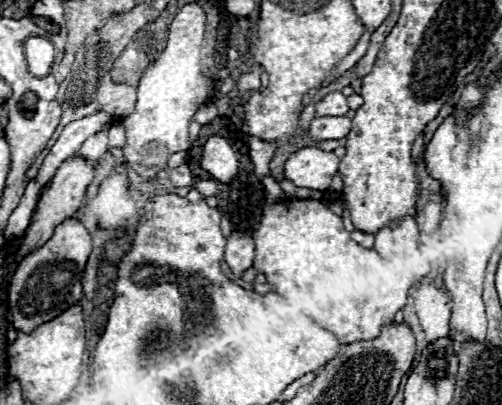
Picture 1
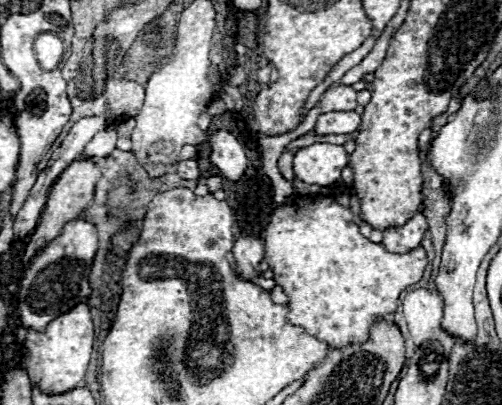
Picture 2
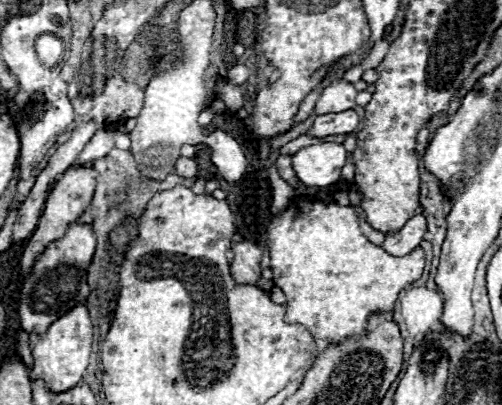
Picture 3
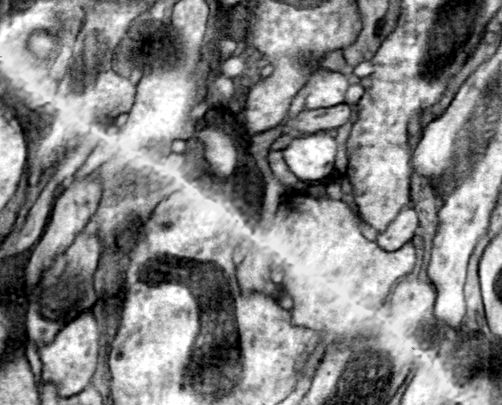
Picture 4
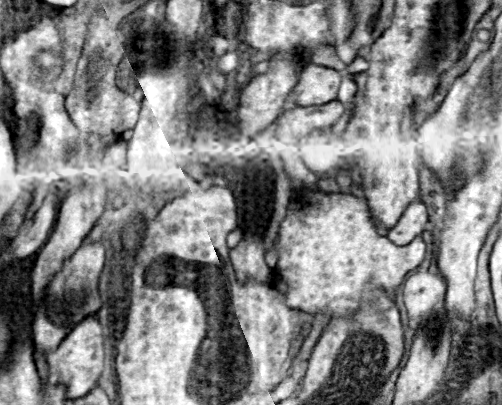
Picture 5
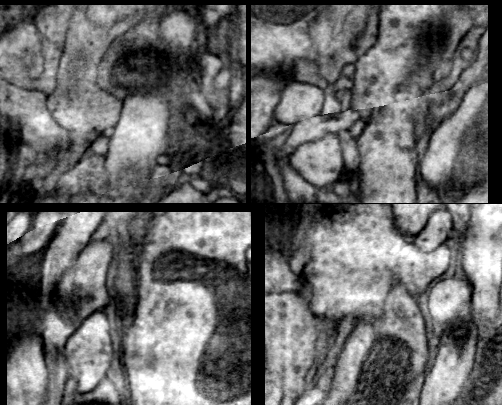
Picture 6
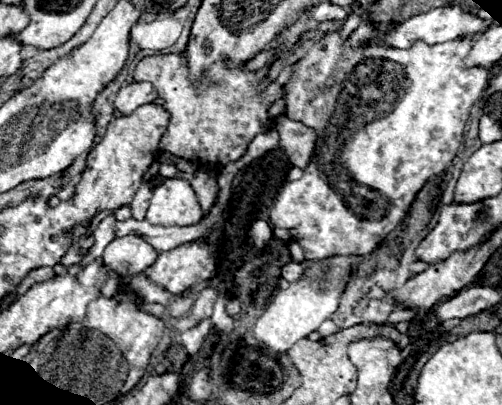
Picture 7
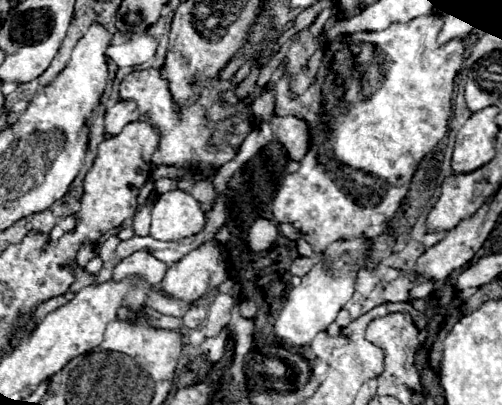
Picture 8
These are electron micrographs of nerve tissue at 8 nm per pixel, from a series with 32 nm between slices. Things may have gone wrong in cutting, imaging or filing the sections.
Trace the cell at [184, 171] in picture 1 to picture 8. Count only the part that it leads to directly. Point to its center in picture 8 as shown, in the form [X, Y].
[301, 265]

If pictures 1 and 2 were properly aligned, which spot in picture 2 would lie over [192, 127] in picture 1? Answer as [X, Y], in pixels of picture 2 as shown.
[201, 122]

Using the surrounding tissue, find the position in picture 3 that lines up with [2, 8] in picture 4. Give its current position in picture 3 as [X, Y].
[10, 13]

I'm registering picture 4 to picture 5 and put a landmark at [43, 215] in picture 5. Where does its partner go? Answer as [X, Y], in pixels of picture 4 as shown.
[36, 213]

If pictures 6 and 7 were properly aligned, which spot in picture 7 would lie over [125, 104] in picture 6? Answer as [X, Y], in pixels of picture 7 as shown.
[286, 349]

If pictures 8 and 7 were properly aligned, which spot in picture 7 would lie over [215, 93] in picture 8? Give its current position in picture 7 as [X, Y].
[231, 89]

